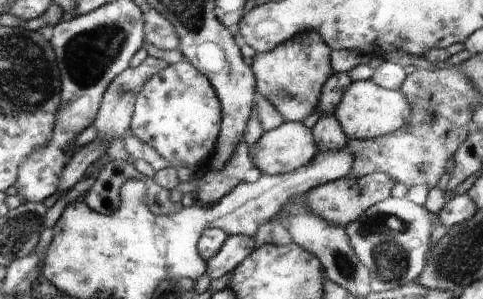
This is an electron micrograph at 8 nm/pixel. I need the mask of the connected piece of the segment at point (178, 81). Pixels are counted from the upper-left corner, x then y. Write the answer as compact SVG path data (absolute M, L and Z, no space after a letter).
M188 60L168 65L162 72L151 76L137 93L129 128L136 138L149 144L178 171L185 166L199 165L208 160L215 150L221 129L221 104L210 81Z

